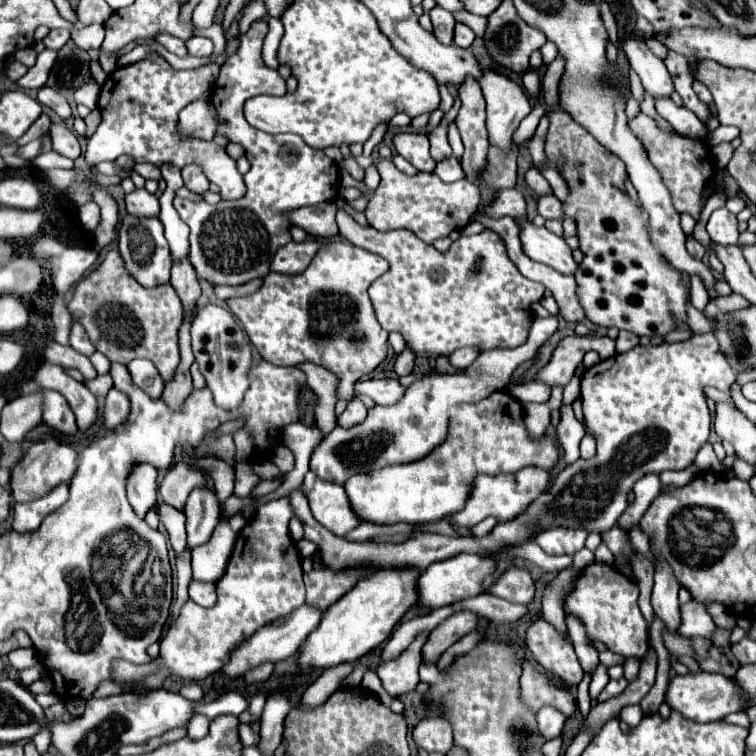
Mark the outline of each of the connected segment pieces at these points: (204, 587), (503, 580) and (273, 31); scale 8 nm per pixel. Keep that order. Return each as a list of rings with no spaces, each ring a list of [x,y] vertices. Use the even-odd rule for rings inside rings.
[[[192,580],[188,586],[188,594],[194,602],[198,602],[200,606],[206,606],[206,608],[214,606],[214,602],[216,602],[216,590],[214,590],[212,582]]]
[[[512,564],[508,570],[504,570],[494,584],[486,588],[488,594],[494,594],[498,598],[504,598],[508,602],[516,604],[528,604],[534,596],[534,582],[530,578],[530,572],[526,568],[520,568]]]
[[[270,18],[268,20],[270,24],[270,30],[266,34],[266,40],[264,40],[264,50],[262,50],[262,58],[264,62],[270,66],[270,68],[278,68],[278,44],[280,44],[280,38],[284,34],[284,26],[278,18]]]

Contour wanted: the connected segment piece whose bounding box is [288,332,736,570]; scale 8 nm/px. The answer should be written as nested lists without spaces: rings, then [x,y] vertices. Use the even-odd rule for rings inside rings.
[[[712,332],[694,334],[684,342],[636,346],[624,354],[600,360],[582,374],[582,408],[586,430],[596,438],[598,452],[590,460],[578,460],[566,466],[522,514],[500,522],[486,536],[440,536],[418,534],[402,544],[390,542],[348,542],[330,534],[310,514],[306,496],[300,490],[288,494],[294,516],[302,522],[304,536],[320,546],[328,568],[338,570],[356,564],[414,564],[426,570],[432,562],[448,560],[462,552],[468,554],[502,554],[512,546],[530,542],[548,528],[582,528],[586,532],[610,530],[628,506],[628,494],[644,474],[664,470],[684,470],[692,464],[698,448],[710,434],[710,410],[704,388],[712,386],[728,392],[736,374],[730,370]]]

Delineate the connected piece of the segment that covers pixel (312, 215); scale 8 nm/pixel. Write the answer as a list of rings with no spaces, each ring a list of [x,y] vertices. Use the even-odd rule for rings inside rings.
[[[322,202],[308,208],[290,210],[286,216],[292,224],[300,226],[314,238],[332,238],[338,234],[338,224],[334,220],[338,206],[334,202]]]

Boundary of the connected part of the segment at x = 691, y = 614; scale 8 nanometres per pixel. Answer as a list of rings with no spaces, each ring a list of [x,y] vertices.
[[[696,600],[682,606],[682,636],[694,636],[702,634],[704,638],[710,638],[716,624],[704,610],[704,606]]]

